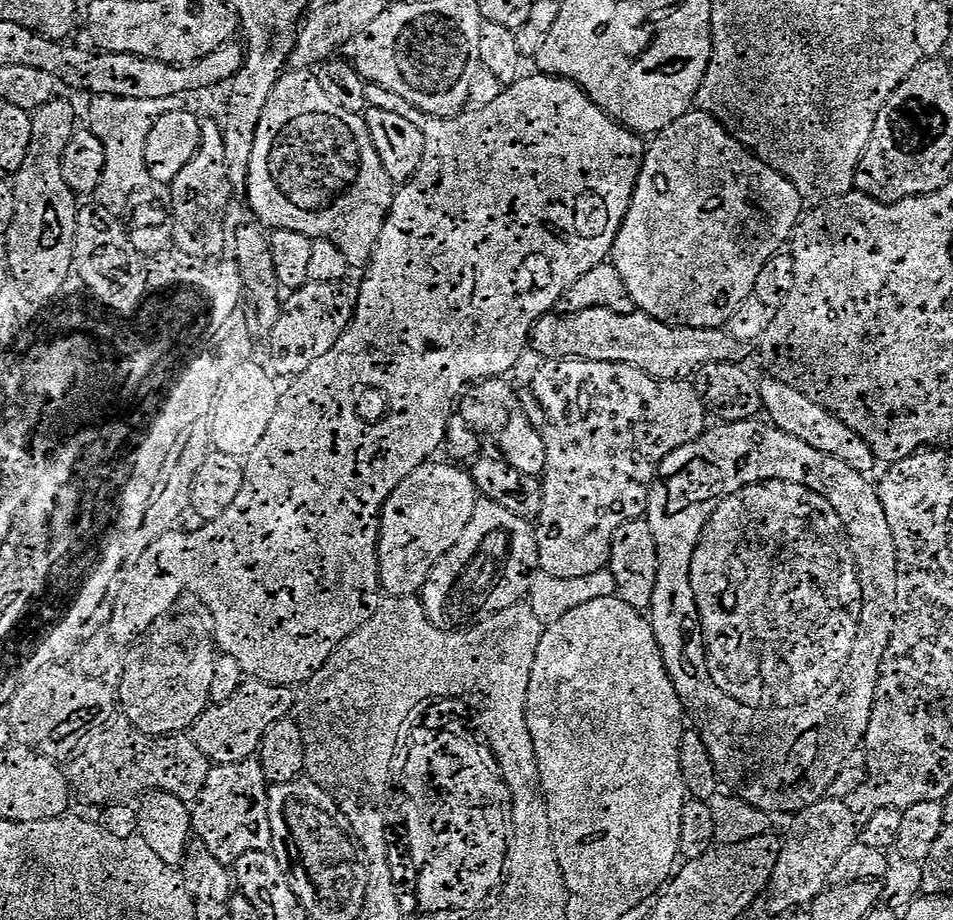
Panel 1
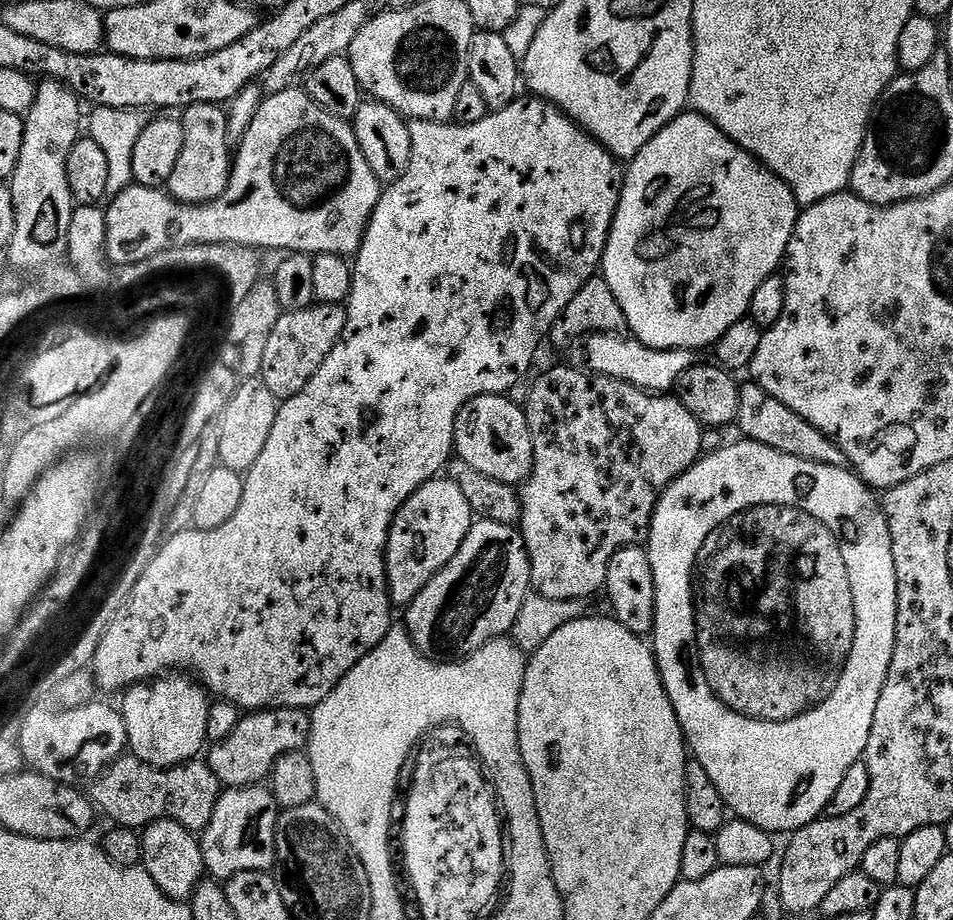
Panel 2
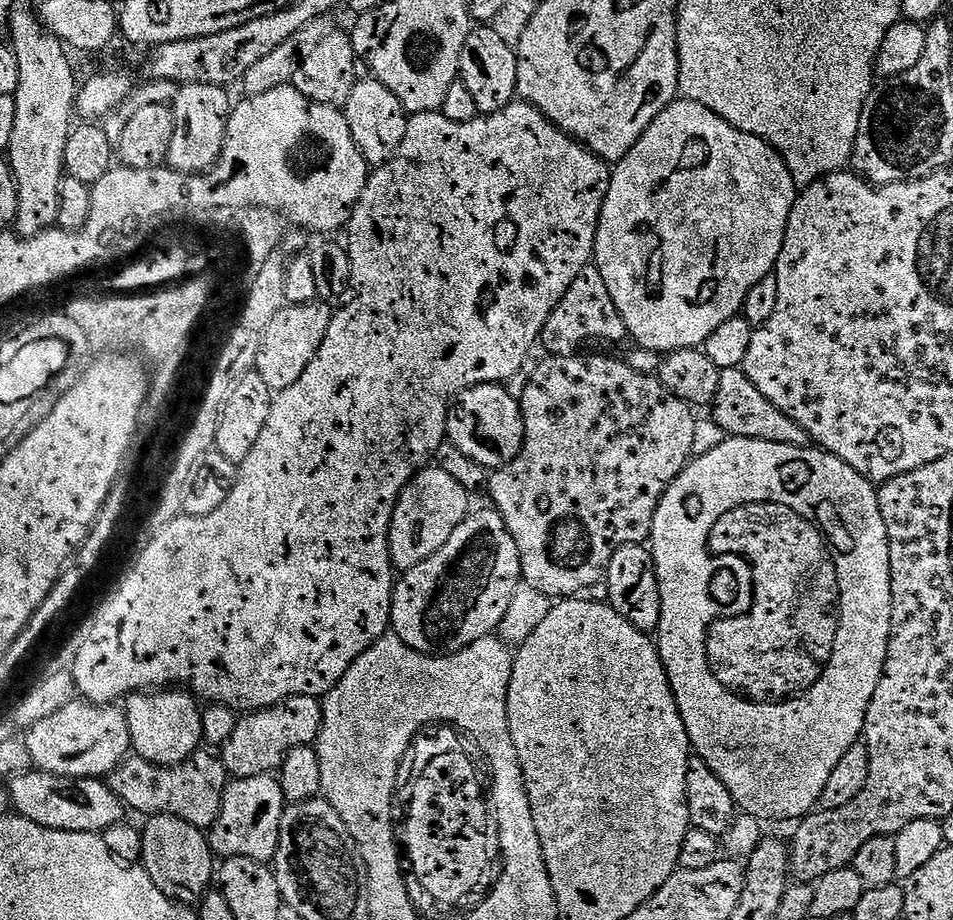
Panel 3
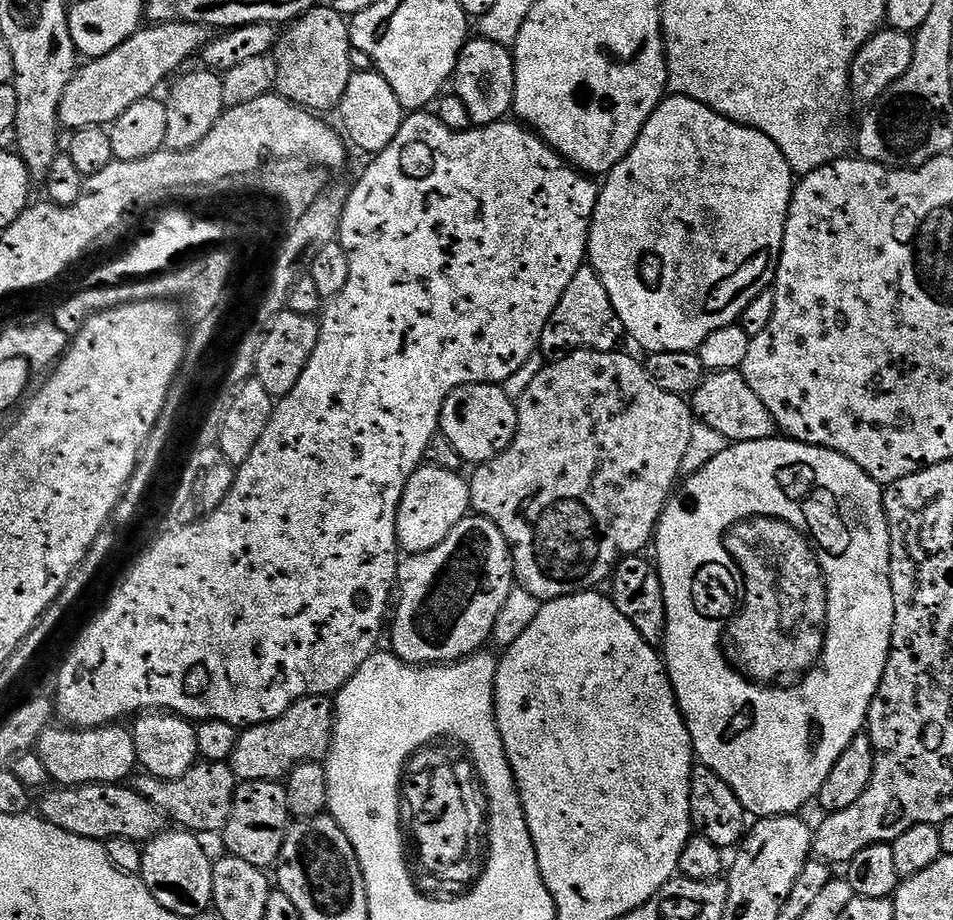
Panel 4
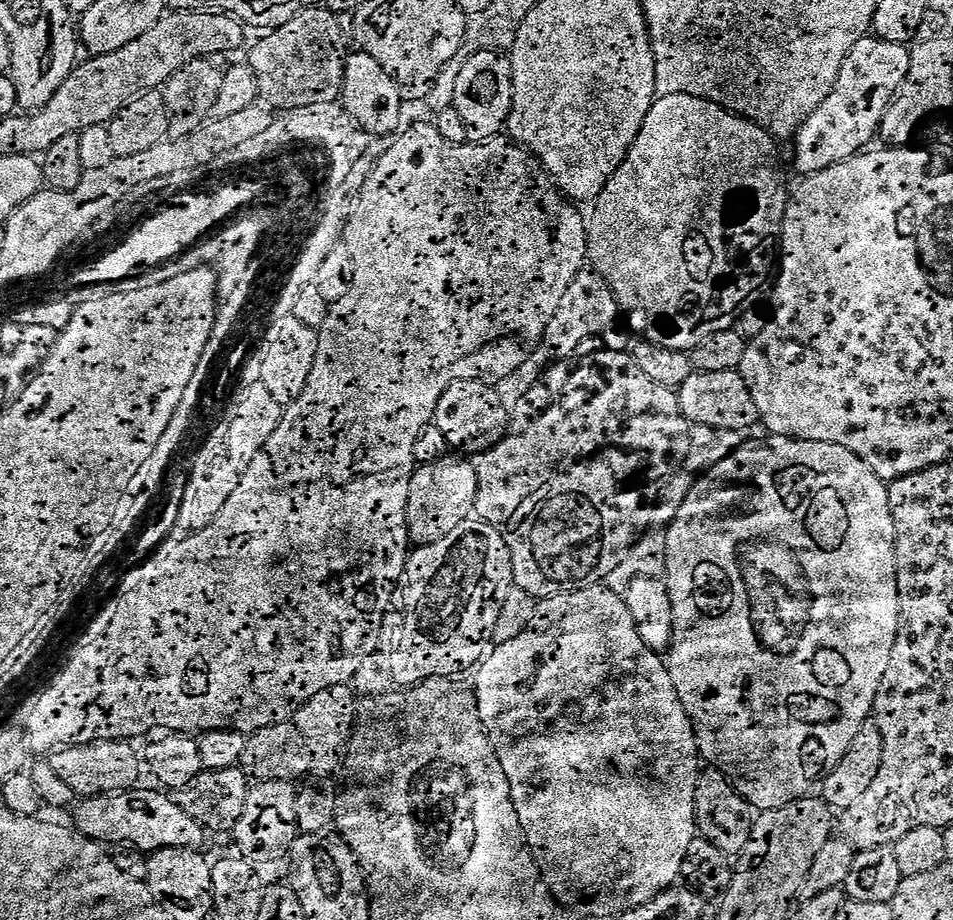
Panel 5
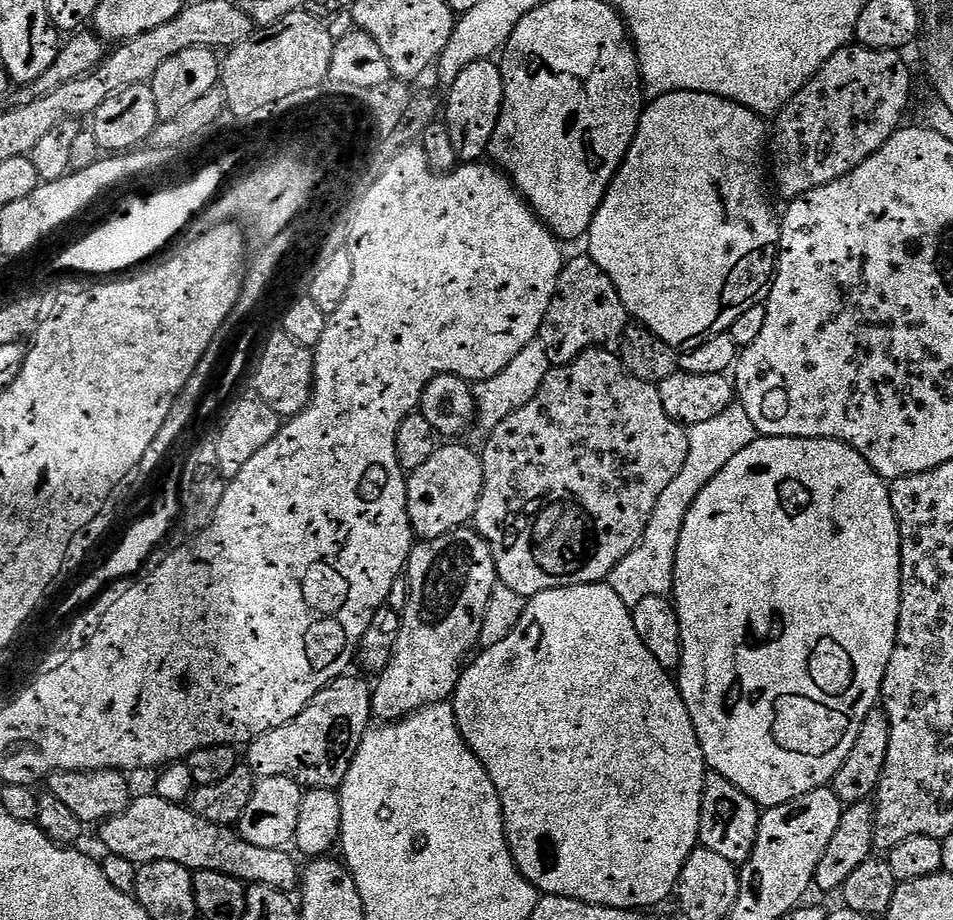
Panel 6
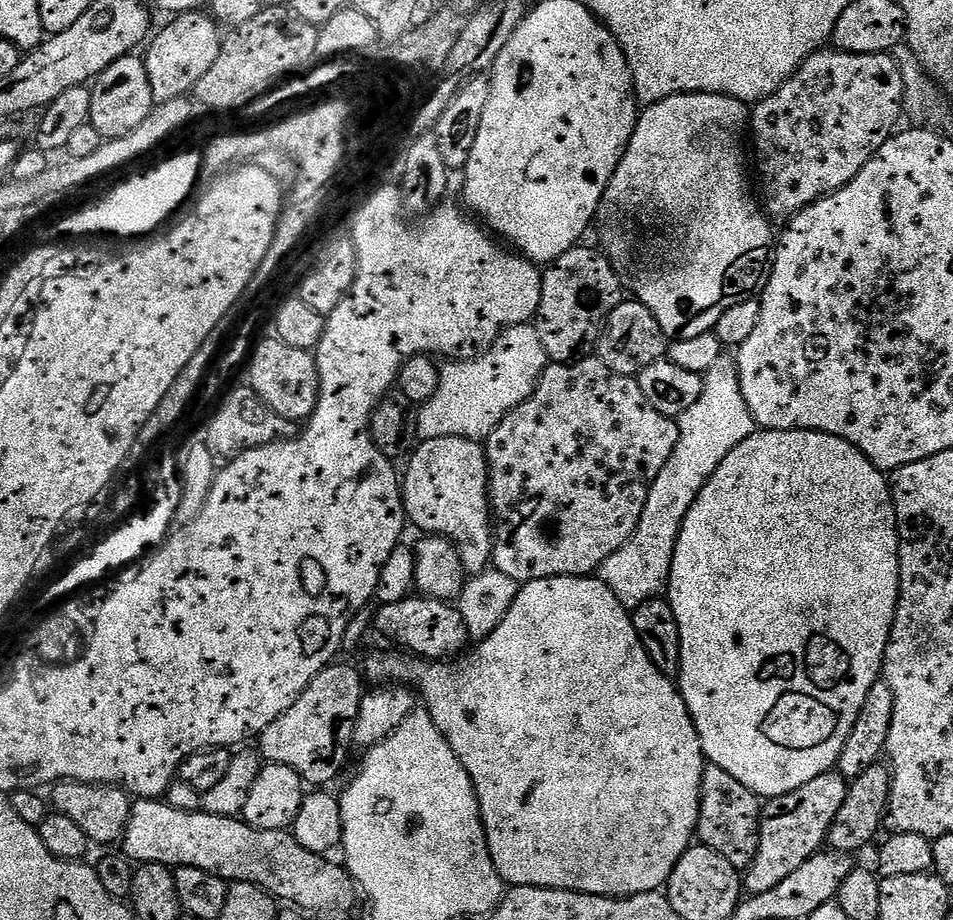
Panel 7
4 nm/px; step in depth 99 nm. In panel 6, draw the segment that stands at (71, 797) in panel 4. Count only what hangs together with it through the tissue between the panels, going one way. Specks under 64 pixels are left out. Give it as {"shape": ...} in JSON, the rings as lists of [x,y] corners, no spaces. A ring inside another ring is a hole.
{"shape":[[[149,794],[140,796],[129,803],[124,812],[119,812],[109,820],[99,825],[100,840],[116,856],[129,860],[132,866],[149,864],[150,862],[178,862],[182,866],[198,872],[221,872],[227,876],[233,876],[243,880],[245,885],[265,884],[271,888],[278,888],[282,892],[291,893],[297,887],[302,875],[301,869],[279,847],[274,850],[262,850],[260,844],[251,844],[240,837],[239,831],[223,824],[211,824],[202,818],[198,818],[192,812],[191,807],[184,804],[171,804],[162,797]]]}

